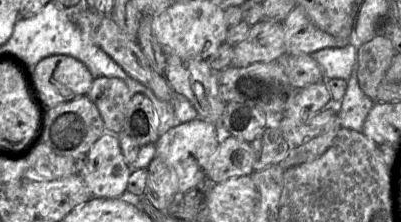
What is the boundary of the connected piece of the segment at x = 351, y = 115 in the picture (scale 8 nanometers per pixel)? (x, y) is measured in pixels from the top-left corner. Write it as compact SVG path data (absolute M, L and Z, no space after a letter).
M355 71L347 80L344 97L338 104L338 119L343 128L361 131L374 101L361 90Z

